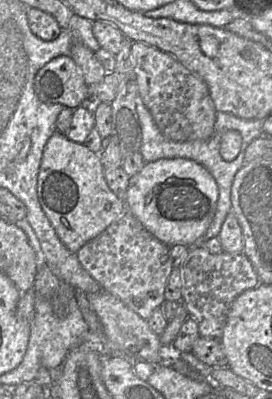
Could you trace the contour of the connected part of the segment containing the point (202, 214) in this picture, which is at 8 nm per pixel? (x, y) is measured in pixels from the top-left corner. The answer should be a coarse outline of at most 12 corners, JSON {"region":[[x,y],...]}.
{"region":[[186,158],[145,163],[126,210],[162,243],[192,247],[217,183]]}

